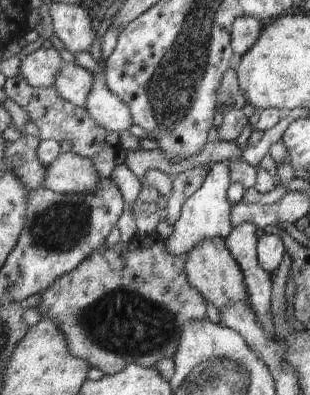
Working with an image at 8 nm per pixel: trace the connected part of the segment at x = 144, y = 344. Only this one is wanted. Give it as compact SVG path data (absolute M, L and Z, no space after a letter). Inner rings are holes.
M137 234L129 242L120 241L119 243L110 246L105 242L93 249L93 252L83 259L73 270L67 274L56 278L42 293L41 299L37 305L34 306L35 310L41 312L43 318L51 319L56 327L61 331L64 336L64 341L67 343L67 350L70 355L83 359L88 362L90 368L97 368L105 375L112 375L127 365L141 365L142 367L154 367L158 360L164 358L172 358L176 353L177 343L179 342L180 330L183 323L191 319L208 319L205 312L207 302L204 300L201 293L194 289L188 281L187 275L184 272L184 262L186 261L185 255L169 254L164 247L163 240L157 238L154 234L140 235Z

